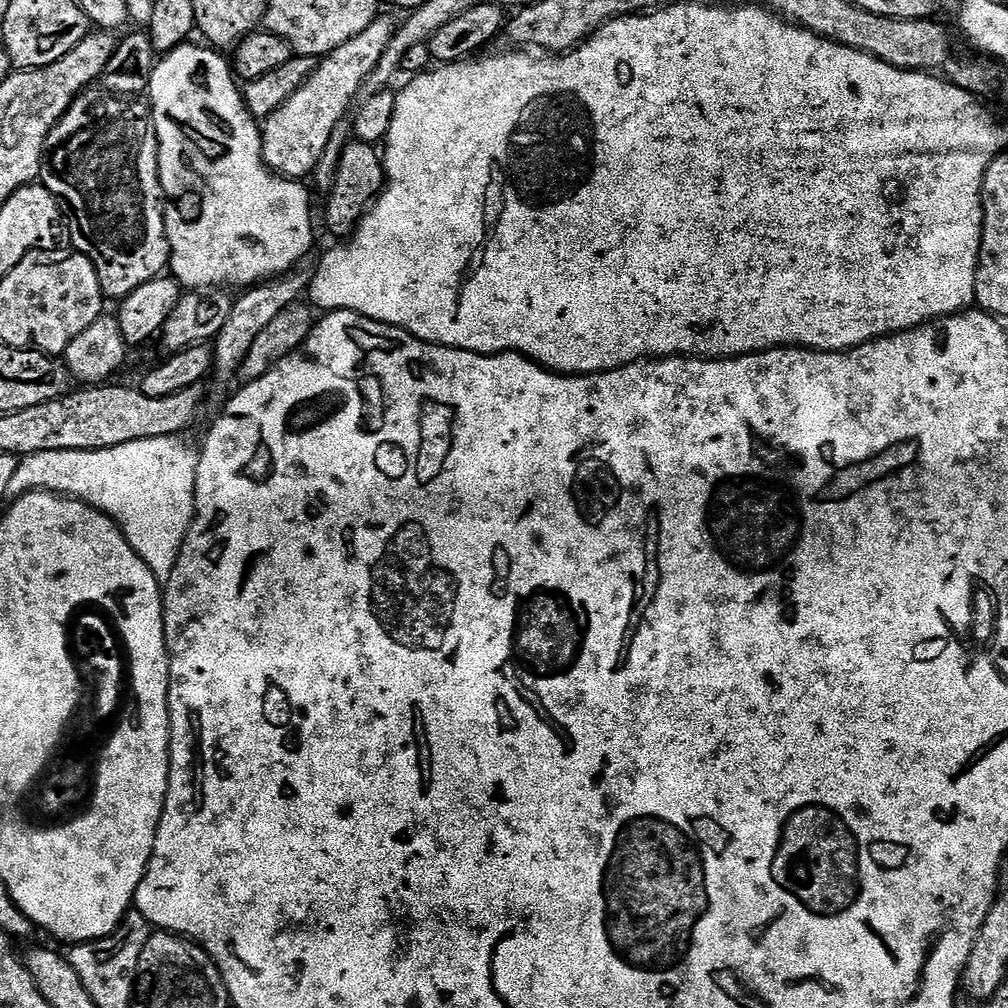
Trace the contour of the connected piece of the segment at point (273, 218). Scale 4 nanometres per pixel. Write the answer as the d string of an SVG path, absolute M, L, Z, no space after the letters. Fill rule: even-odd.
M185 42L157 59L146 93L156 140L160 144L164 225L168 231L168 245L172 247L170 272L188 290L225 286L244 290L283 276L309 259L312 200L301 181L278 176L264 163L261 125L244 107L244 97L229 61L227 64L220 57L223 55L211 47L199 48L192 43Z

